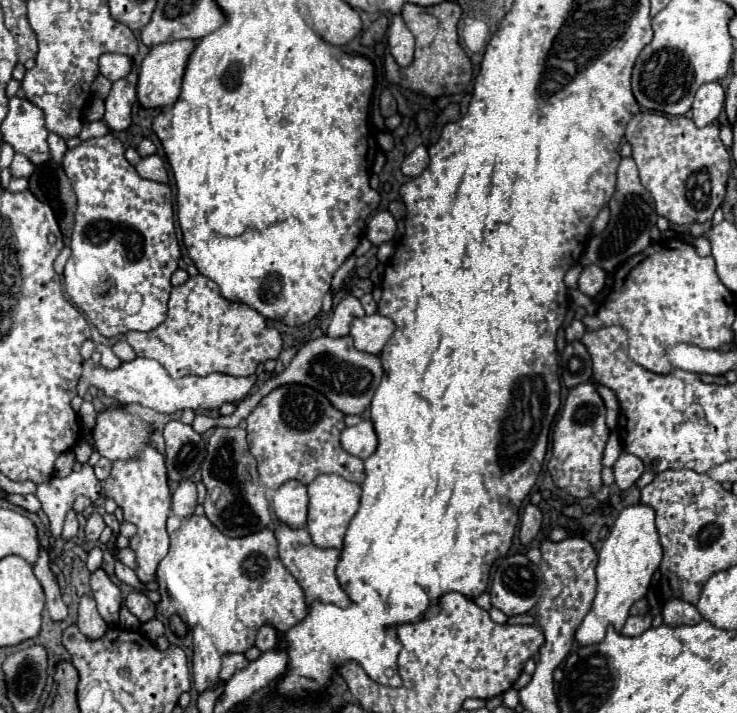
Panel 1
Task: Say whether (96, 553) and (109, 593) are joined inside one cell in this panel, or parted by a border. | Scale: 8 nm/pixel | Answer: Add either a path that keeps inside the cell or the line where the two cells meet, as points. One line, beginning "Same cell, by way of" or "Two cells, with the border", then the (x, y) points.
Two cells, with the border (91, 573), (94, 573), (96, 572), (96, 570), (102, 568)

